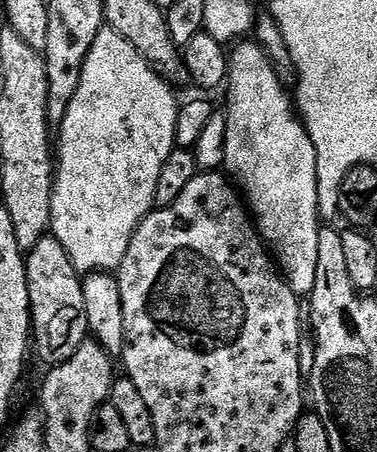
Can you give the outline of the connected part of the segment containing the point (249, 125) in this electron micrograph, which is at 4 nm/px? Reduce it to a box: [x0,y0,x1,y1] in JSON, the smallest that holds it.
[223,40,321,295]

